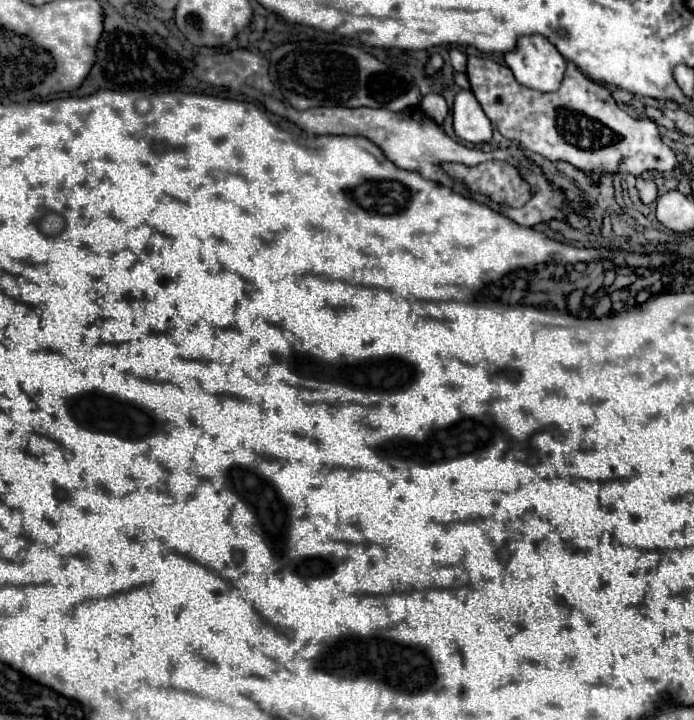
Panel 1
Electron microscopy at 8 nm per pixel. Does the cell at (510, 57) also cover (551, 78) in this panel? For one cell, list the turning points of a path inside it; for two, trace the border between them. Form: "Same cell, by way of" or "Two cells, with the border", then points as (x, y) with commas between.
Same cell, by way of (525, 73), (544, 83)

